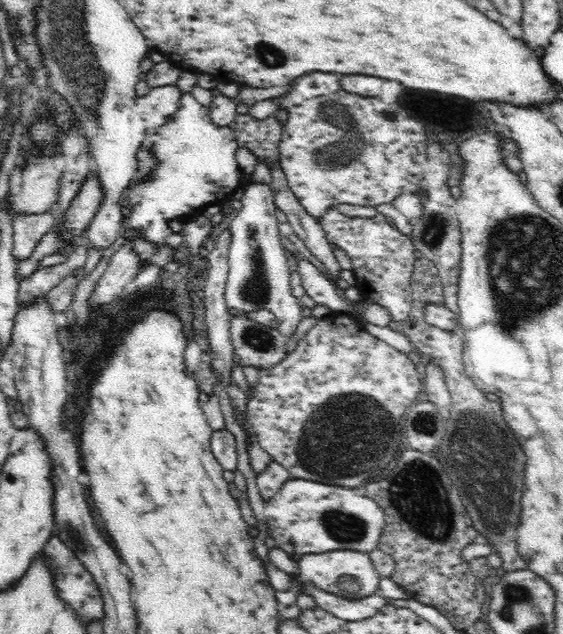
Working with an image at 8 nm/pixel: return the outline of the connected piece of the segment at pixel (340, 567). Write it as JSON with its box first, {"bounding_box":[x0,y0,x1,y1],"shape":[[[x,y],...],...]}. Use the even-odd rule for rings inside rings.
{"bounding_box":[297,549,381,601],"shape":[[[349,549],[332,550],[326,553],[304,554],[297,556],[299,577],[304,584],[311,584],[314,588],[328,591],[339,597],[358,601],[368,599],[372,595],[381,595],[380,578],[374,562],[369,554]]]}

